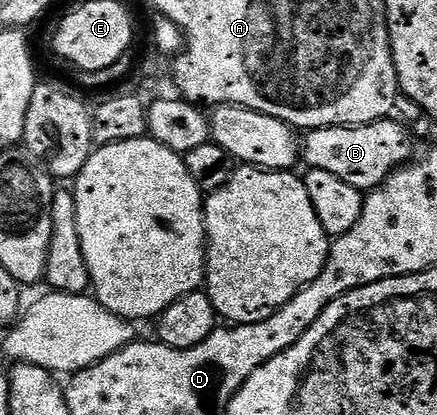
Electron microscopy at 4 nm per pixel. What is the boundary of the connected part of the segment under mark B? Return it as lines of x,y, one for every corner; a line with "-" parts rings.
389,116
365,126
327,126
307,131
302,138
303,161
308,161
311,169
334,172
346,184
371,192
413,157
412,134
394,119

